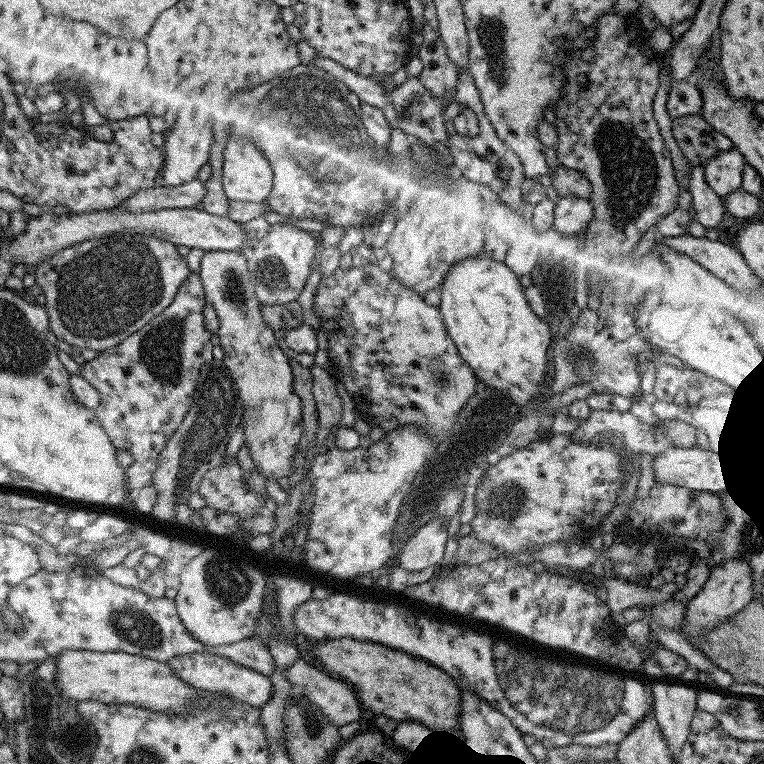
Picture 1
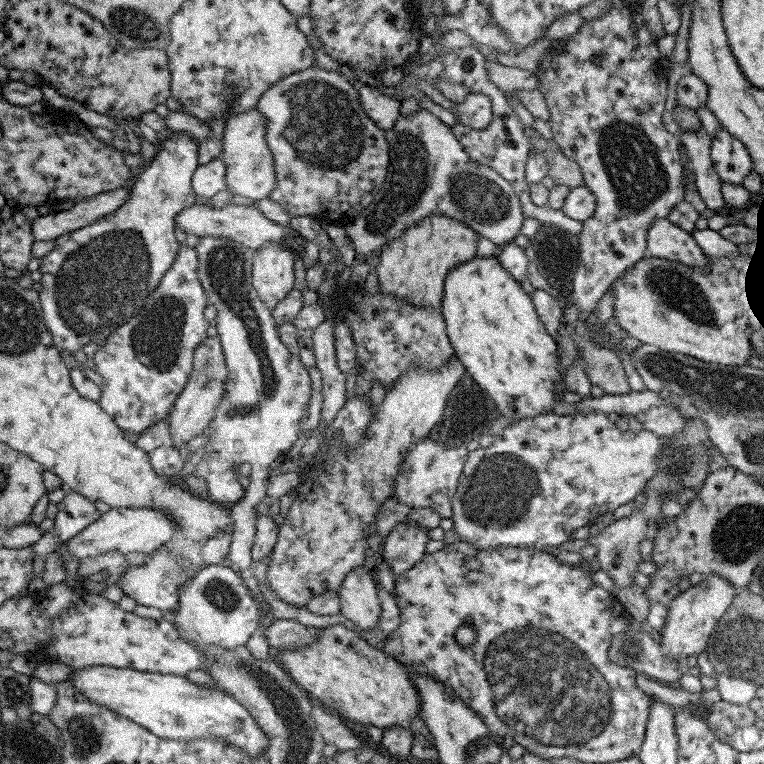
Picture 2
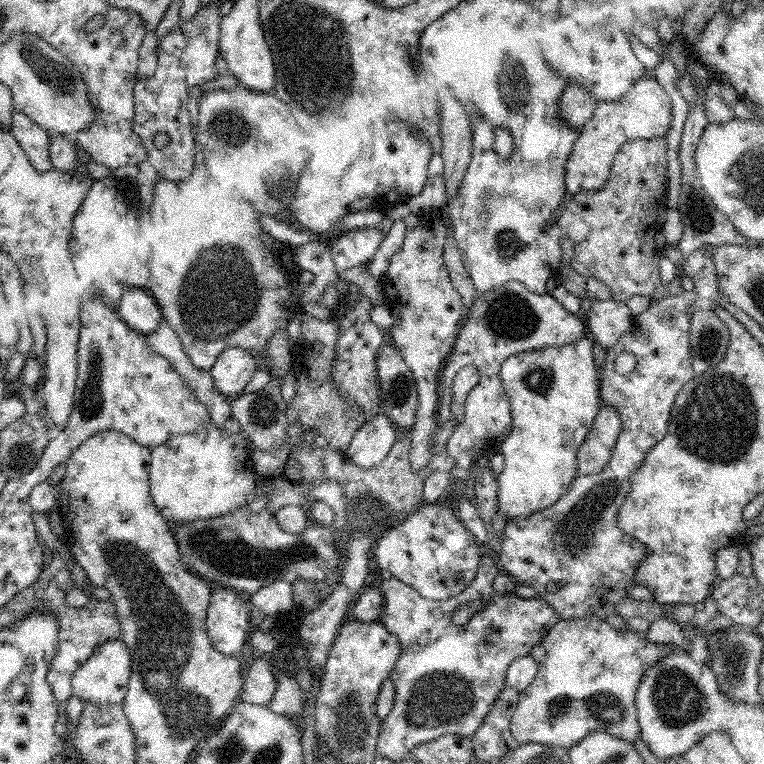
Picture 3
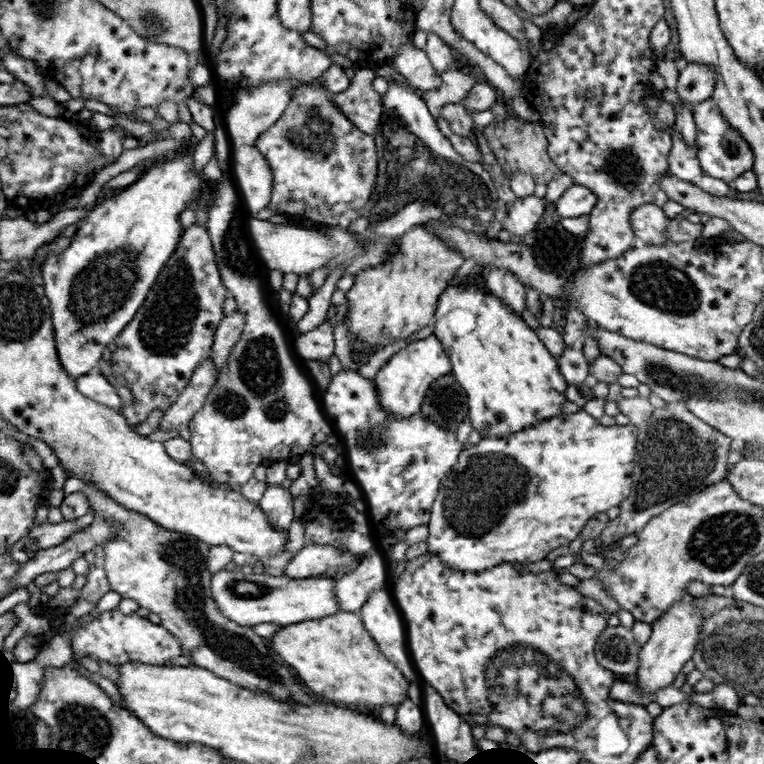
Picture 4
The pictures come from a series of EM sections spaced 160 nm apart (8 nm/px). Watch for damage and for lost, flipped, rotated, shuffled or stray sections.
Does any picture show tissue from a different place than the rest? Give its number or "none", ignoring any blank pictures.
3

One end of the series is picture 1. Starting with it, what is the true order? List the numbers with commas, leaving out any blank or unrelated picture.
1, 2, 4

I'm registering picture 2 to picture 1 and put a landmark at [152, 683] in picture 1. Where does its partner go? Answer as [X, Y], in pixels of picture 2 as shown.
[142, 696]

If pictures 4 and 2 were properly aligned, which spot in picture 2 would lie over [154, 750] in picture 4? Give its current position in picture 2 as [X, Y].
[150, 751]

